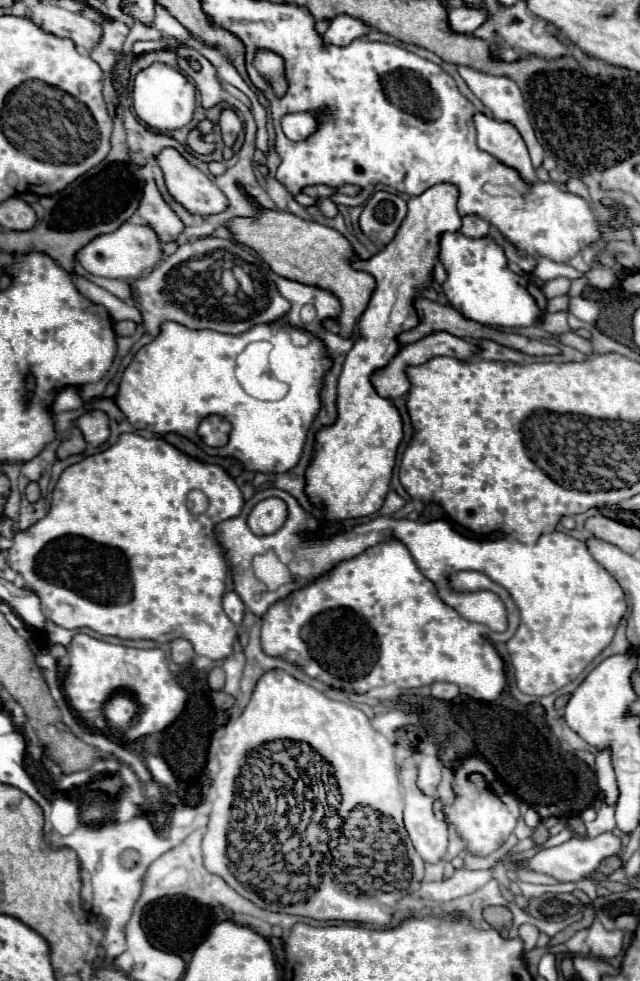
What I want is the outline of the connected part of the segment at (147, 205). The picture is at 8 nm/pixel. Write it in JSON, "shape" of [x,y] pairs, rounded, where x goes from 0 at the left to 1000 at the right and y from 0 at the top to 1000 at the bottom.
{"shape":[[[242,185],[227,187],[223,195],[223,205],[214,213],[214,219],[223,223],[230,231],[236,231],[252,248],[267,248],[277,246],[289,229],[283,223],[264,213],[264,209],[255,205],[252,197],[242,191]]]}

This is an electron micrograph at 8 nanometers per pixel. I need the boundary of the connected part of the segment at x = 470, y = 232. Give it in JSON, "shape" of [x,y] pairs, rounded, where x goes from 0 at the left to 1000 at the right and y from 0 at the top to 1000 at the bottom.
{"shape":[[[727,219],[720,238],[730,242],[758,242],[764,238],[764,227],[748,219]]]}

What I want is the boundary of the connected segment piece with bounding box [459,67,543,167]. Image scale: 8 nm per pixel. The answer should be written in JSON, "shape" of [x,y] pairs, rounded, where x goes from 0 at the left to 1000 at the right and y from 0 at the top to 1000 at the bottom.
{"shape":[[[717,68],[717,76],[720,76],[723,83],[730,85],[730,89],[742,95],[742,99],[748,99],[752,105],[770,115],[770,119],[773,119],[777,123],[792,123],[792,125],[798,125],[798,127],[814,136],[814,140],[817,140],[817,144],[820,144],[820,148],[823,148],[823,152],[827,152],[830,166],[833,166],[836,170],[842,170],[845,164],[848,164],[848,150],[845,150],[842,144],[836,142],[836,134],[833,134],[828,119],[820,110],[820,100],[819,98],[811,98],[813,91],[808,86],[792,78],[758,76],[758,74],[748,74],[748,72],[727,72],[727,68]]]}

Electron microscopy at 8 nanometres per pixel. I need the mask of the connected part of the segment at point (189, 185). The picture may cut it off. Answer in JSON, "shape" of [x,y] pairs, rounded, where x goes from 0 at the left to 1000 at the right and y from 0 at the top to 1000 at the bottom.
{"shape":[[[255,152],[245,158],[245,166],[258,178],[264,199],[298,219],[323,221],[355,213],[348,195],[323,182],[323,178],[295,168],[273,152]]]}

